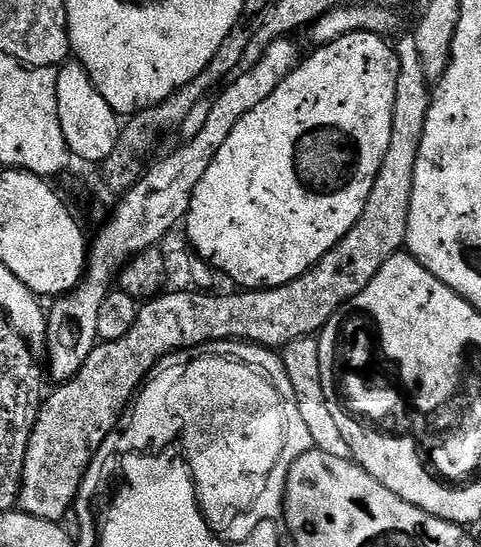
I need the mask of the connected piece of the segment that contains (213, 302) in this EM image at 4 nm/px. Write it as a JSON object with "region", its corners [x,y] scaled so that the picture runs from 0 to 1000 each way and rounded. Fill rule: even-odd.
{"region":[[[846,60],[821,79],[821,91],[825,154],[821,199],[813,214],[813,265],[805,272],[805,287],[796,287],[788,324],[780,324],[780,338],[771,338],[771,360],[763,360],[763,375],[755,375],[755,389],[746,389],[746,404],[738,413],[659,479],[659,486],[597,521],[549,528],[501,528],[484,541],[447,541],[407,528],[391,528],[393,532],[351,528],[308,548],[287,567],[281,594],[272,594],[272,609],[264,609],[264,616],[247,616],[247,623],[229,627],[204,625],[189,653],[173,660],[173,675],[164,675],[164,682],[156,682],[152,693],[112,706],[108,709],[112,715],[104,722],[100,717],[91,724],[69,790],[56,806],[40,907],[42,932],[54,934],[64,945],[81,945],[89,952],[108,956],[127,956],[133,941],[141,943],[154,932],[154,916],[166,883],[191,846],[193,832],[227,795],[243,788],[247,781],[243,764],[252,757],[254,761],[262,757],[295,702],[335,656],[385,636],[468,622],[501,622],[503,627],[534,627],[538,633],[586,638],[615,620],[657,614],[680,594],[680,587],[688,587],[692,574],[715,554],[736,547],[748,532],[763,528],[780,499],[788,499],[800,479],[842,452],[854,353],[863,331],[863,294],[871,287],[871,265],[879,258],[879,229],[888,229],[896,148],[881,137],[879,112],[873,110],[869,84],[857,62]]]}

